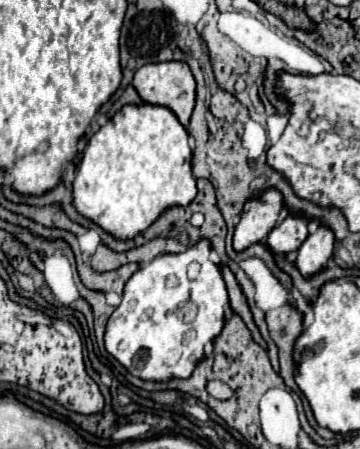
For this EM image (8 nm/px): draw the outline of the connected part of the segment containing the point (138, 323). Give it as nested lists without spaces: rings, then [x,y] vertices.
[[[202,240],[186,248],[186,252],[158,254],[124,284],[122,302],[106,324],[104,348],[132,376],[150,382],[190,378],[196,364],[206,356],[206,344],[220,336],[228,292],[210,252],[210,242]]]

